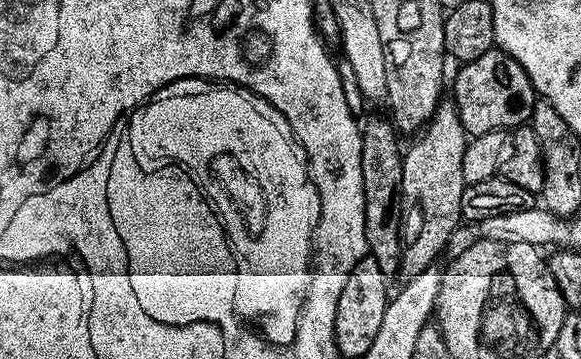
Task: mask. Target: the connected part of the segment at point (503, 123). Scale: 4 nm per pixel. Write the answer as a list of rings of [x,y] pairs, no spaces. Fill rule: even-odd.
[[[495,47],[480,55],[480,59],[465,62],[459,69],[462,70],[454,77],[452,101],[467,134],[479,137],[497,129],[513,131],[531,120],[536,102],[534,84],[516,59]]]

